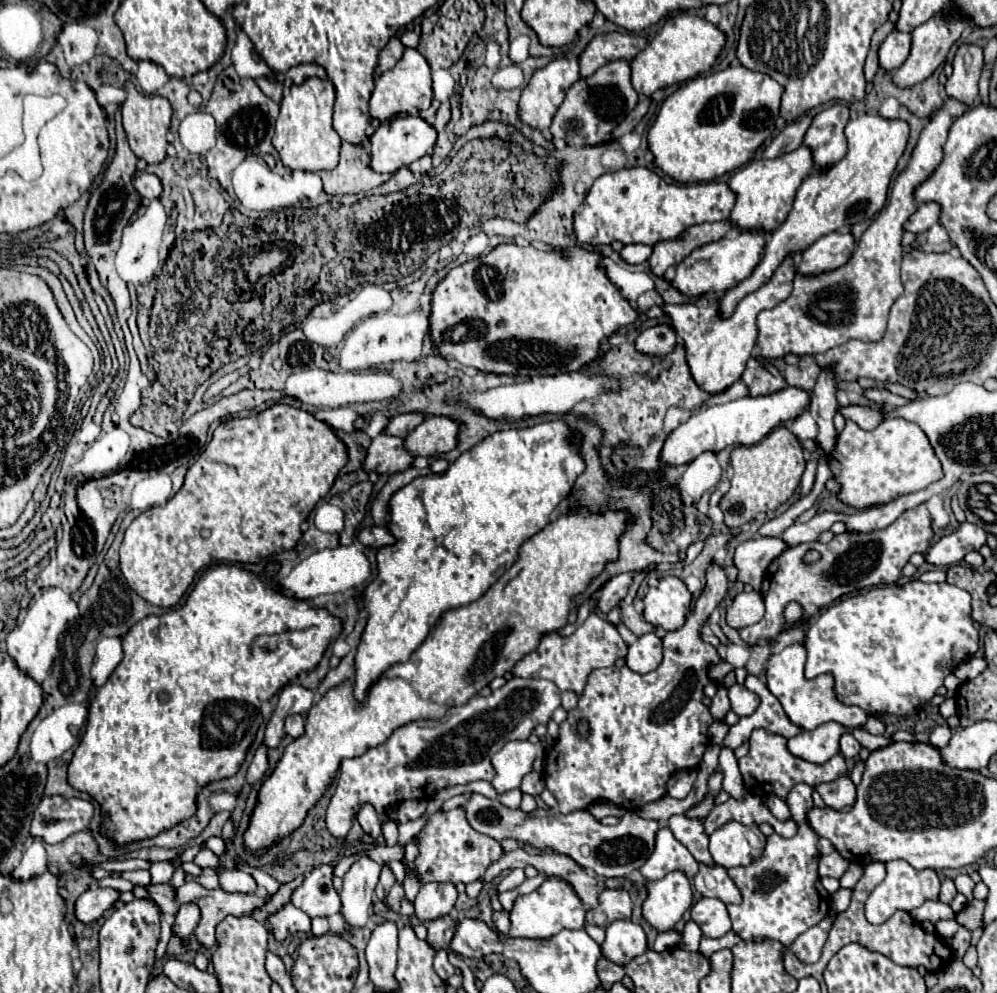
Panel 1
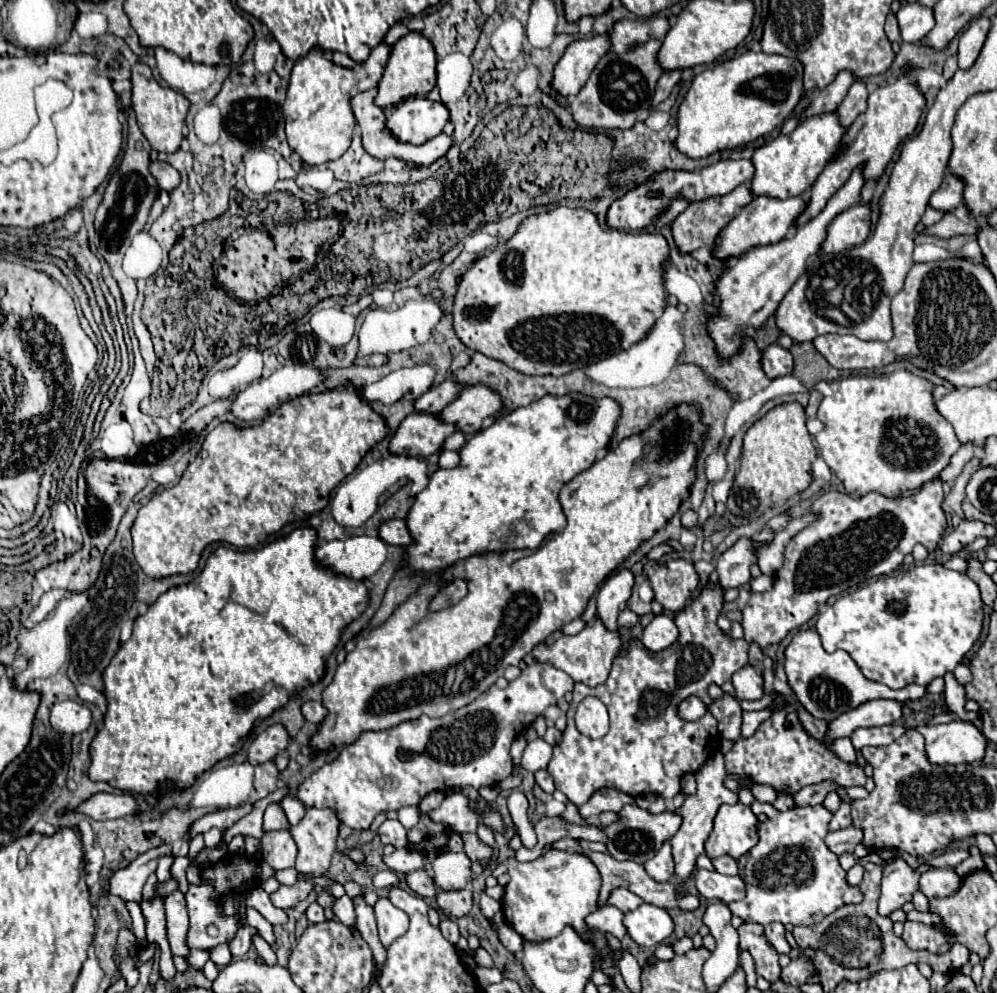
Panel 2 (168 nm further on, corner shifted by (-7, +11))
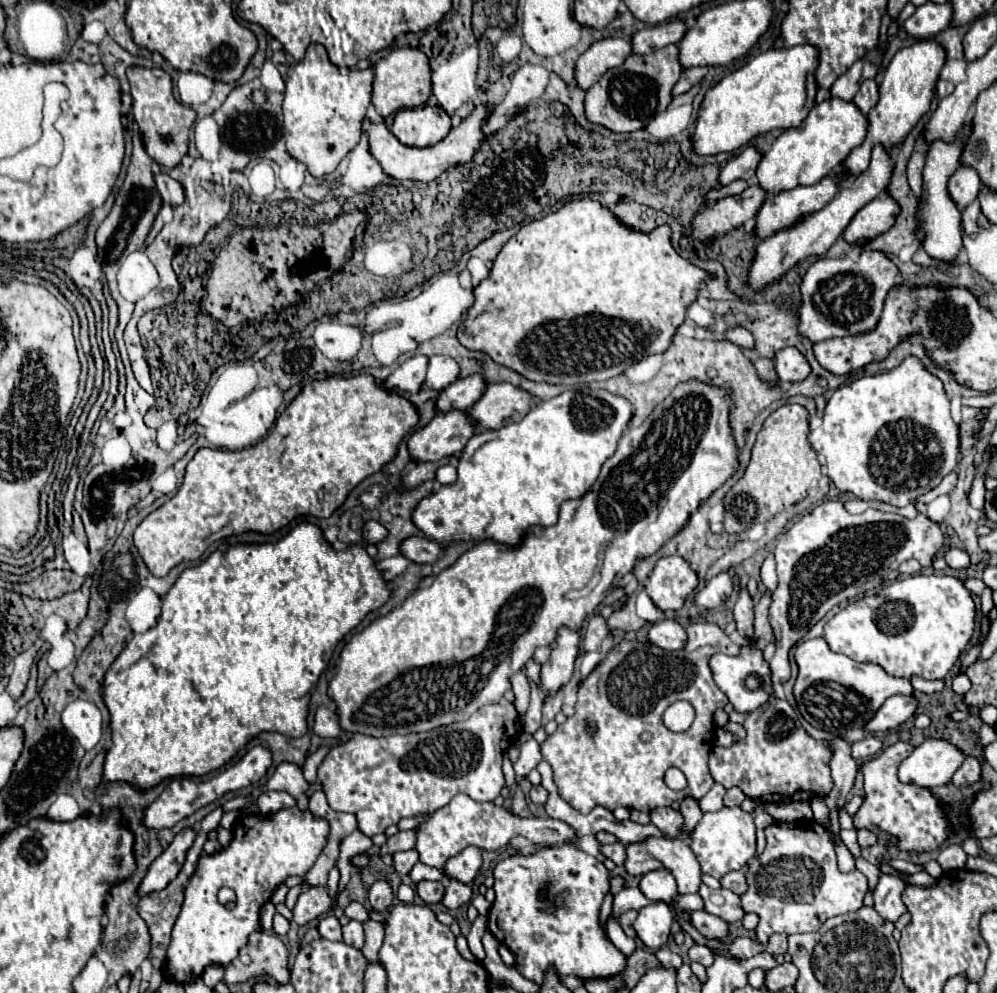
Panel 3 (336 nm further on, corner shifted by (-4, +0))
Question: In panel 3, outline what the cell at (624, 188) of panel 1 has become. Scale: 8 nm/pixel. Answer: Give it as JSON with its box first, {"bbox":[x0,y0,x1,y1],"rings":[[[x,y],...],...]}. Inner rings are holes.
{"bbox":[718,146,762,186],"rings":[[[748,146],[740,156],[732,158],[726,164],[726,168],[720,172],[718,182],[722,186],[728,186],[734,180],[750,180],[754,176],[754,170],[756,170],[756,164],[760,162],[760,158],[762,156],[756,152],[756,148]]]}

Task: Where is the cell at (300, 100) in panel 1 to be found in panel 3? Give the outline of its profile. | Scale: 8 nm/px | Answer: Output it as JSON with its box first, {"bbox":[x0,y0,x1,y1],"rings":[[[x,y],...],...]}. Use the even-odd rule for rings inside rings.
{"bbox":[282,44,374,178],"rings":[[[312,44],[304,60],[290,68],[282,103],[286,150],[292,158],[306,164],[314,178],[322,178],[338,168],[340,160],[358,144],[362,136],[362,120],[370,106],[374,72],[340,70],[328,60],[320,44]]]}

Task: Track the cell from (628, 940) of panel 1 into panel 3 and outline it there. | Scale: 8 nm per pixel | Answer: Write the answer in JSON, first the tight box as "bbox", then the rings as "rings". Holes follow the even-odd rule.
{"bbox":[634,902,674,950],"rings":[[[654,902],[638,910],[638,918],[634,920],[636,936],[650,950],[664,948],[674,922],[674,912],[666,902]]]}

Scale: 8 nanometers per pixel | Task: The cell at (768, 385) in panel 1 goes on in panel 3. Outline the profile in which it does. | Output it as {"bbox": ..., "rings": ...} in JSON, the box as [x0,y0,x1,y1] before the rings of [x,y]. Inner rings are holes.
{"bbox":[774,348,810,382],"rings":[[[784,348],[774,356],[774,370],[780,382],[798,382],[810,374],[810,366],[806,358],[796,348]]]}

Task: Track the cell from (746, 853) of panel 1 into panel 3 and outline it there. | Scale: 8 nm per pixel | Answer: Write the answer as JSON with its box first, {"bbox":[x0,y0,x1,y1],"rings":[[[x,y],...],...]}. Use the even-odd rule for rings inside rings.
{"bbox":[690,806,756,878],"rings":[[[726,806],[718,812],[704,814],[692,832],[690,848],[696,860],[700,860],[702,872],[714,878],[722,878],[732,870],[740,870],[756,854],[756,828],[752,814],[744,812],[742,808],[726,808]]]}

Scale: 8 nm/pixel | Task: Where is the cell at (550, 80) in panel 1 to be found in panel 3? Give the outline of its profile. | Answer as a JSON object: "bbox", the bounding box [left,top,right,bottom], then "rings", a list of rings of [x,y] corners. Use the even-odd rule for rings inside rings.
{"bbox":[574,38,632,90],"rings":[[[602,38],[594,42],[576,62],[574,80],[582,90],[592,88],[600,76],[614,68],[624,64],[624,60],[632,54],[632,46],[624,38]]]}

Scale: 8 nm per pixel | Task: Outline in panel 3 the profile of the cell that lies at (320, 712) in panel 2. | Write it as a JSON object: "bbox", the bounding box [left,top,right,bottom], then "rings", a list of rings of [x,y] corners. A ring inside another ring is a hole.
{"bbox":[312,706,340,738],"rings":[[[320,706],[314,714],[314,726],[312,732],[320,738],[336,738],[340,734],[340,726],[338,726],[338,716],[336,712],[328,710],[326,706]]]}

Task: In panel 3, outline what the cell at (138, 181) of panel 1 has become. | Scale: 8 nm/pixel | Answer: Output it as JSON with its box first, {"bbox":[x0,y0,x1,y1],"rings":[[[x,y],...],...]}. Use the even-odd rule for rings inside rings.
{"bbox":[156,172,184,206],"rings":[[[160,172],[156,178],[156,186],[158,186],[158,192],[162,196],[162,200],[166,204],[172,204],[172,206],[178,206],[184,202],[184,190],[182,190],[182,184],[176,182],[174,178],[170,178],[168,174]]]}

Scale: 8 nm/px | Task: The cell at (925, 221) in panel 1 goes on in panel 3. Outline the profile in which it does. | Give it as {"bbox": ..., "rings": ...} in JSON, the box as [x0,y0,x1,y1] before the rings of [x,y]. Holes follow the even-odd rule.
{"bbox":[948,166,980,210],"rings":[[[968,166],[956,168],[956,172],[952,174],[952,180],[948,180],[948,196],[956,200],[956,208],[964,210],[970,202],[974,202],[978,192],[980,192],[980,178],[976,170]]]}

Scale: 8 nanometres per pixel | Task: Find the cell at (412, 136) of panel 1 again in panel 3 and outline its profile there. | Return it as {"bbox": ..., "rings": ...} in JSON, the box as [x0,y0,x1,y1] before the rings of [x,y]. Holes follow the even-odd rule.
{"bbox":[390,106,450,146],"rings":[[[440,106],[406,108],[394,116],[390,132],[406,146],[432,146],[450,132],[450,116]]]}

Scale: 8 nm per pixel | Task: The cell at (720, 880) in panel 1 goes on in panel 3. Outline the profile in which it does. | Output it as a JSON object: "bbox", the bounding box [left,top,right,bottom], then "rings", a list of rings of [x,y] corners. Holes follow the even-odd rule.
{"bbox":[700,884,744,922],"rings":[[[700,884],[700,896],[704,900],[704,910],[726,920],[726,922],[736,922],[742,920],[744,912],[740,908],[740,896],[734,894],[732,890],[718,888],[712,890],[706,884]]]}

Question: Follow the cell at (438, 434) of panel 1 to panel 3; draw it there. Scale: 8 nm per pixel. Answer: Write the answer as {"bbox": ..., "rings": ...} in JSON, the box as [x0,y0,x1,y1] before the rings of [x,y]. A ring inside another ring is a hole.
{"bbox":[468,384,534,430],"rings":[[[488,384],[482,398],[468,410],[472,424],[480,430],[500,430],[518,422],[534,406],[534,398],[512,384]]]}

